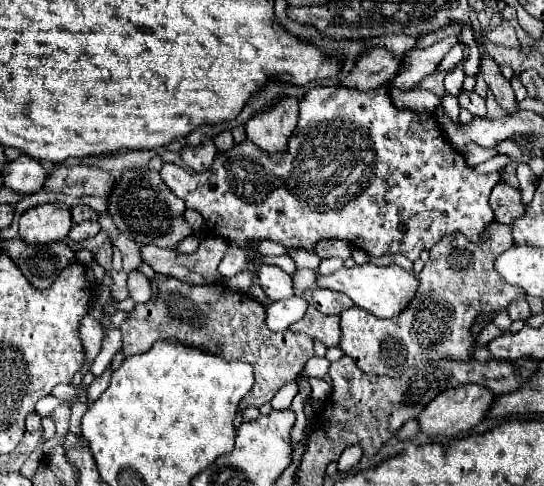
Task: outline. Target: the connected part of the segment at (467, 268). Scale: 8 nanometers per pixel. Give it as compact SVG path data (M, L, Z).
M491 223L487 235L489 239L477 245L463 235L443 237L431 249L431 259L419 273L421 285L415 301L411 301L397 317L381 321L365 309L345 309L345 313L341 313L343 337L339 343L345 355L353 357L363 373L389 377L399 377L399 369L409 369L419 361L493 361L495 357L489 349L477 343L473 323L497 307L507 307L523 293L523 289L509 285L493 267L495 257L513 247L511 227Z

